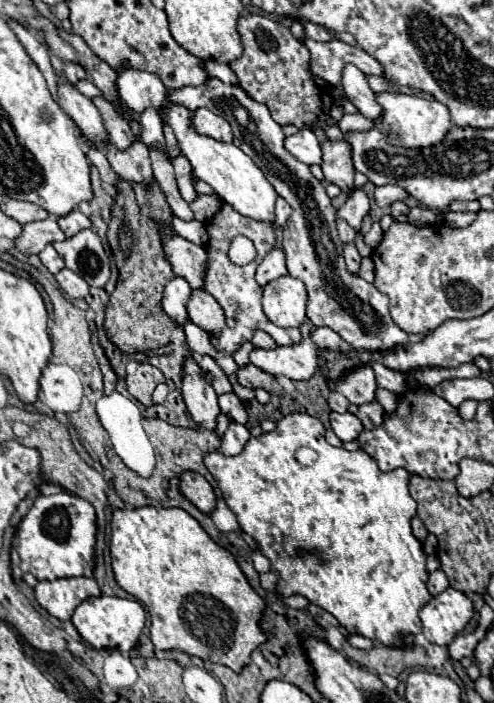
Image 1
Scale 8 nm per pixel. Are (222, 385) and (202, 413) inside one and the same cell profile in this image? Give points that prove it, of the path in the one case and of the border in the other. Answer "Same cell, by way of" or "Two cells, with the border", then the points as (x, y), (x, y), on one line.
Two cells, with the border (196, 358), (199, 366), (203, 369), (211, 386), (213, 386), (218, 395)

